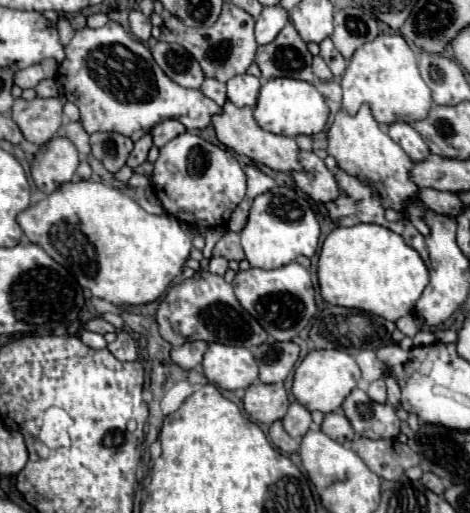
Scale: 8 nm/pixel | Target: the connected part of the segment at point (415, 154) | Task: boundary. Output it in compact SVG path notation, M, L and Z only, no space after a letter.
M393 123L387 127L387 135L401 145L401 149L409 155L409 159L413 163L421 163L423 159L427 159L431 155L427 143L423 141L423 137L409 125L409 123Z

